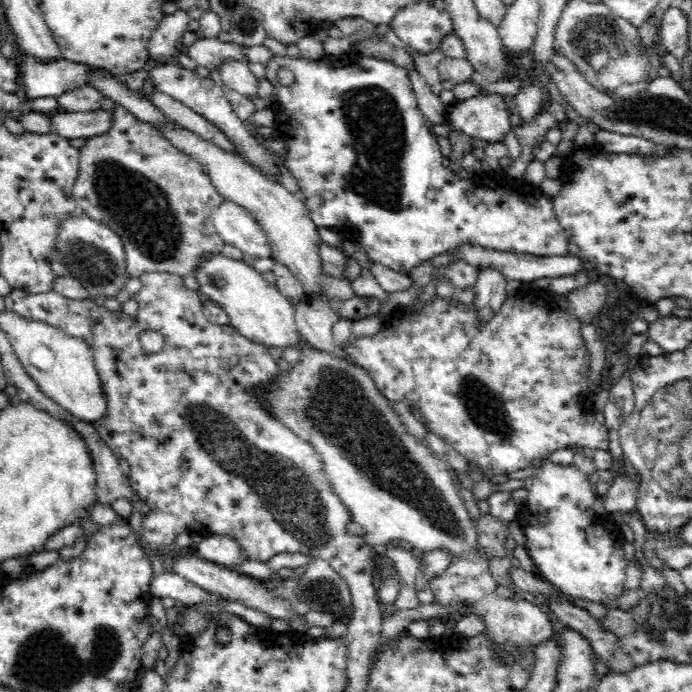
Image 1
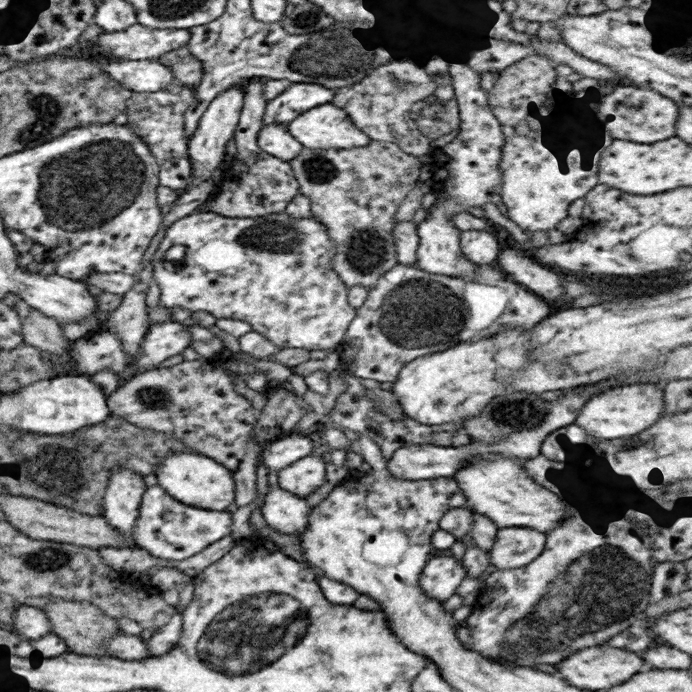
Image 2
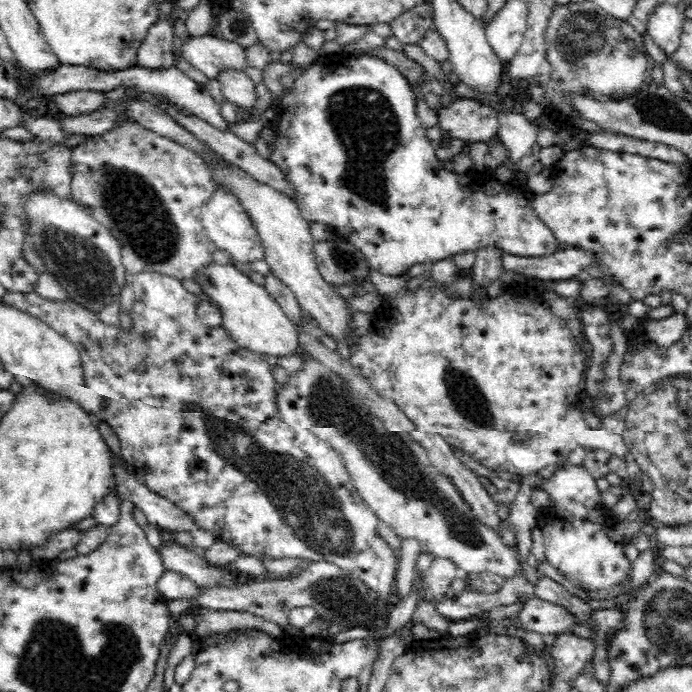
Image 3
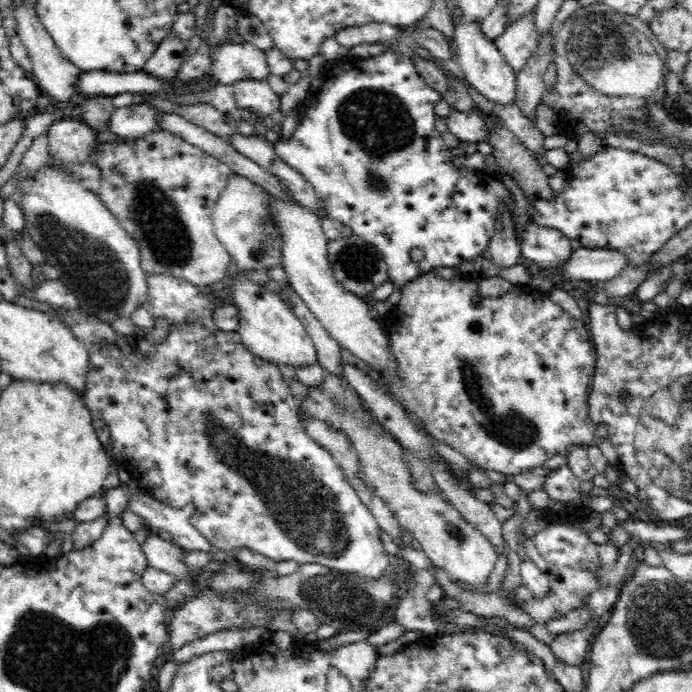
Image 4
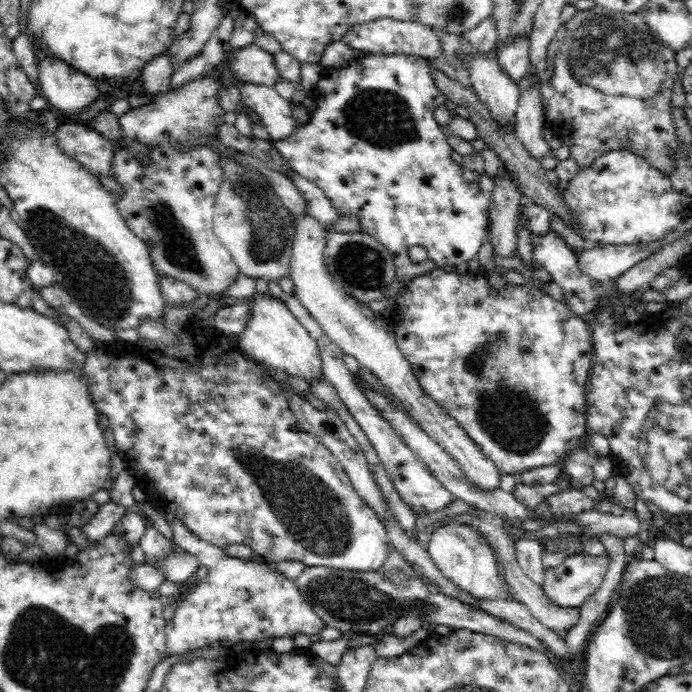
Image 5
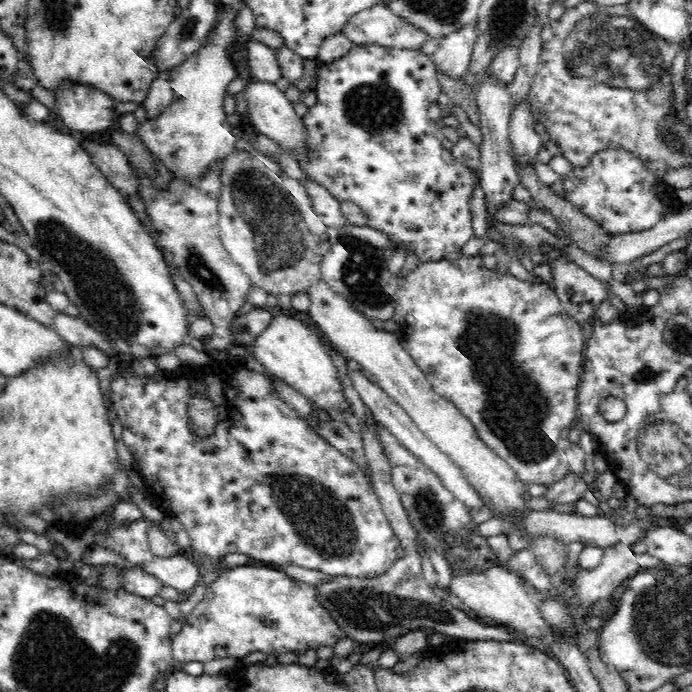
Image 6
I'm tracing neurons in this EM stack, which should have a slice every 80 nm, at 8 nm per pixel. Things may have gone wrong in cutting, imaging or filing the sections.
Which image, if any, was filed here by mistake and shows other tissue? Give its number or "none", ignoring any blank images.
2

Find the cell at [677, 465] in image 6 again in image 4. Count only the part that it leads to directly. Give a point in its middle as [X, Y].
[682, 392]

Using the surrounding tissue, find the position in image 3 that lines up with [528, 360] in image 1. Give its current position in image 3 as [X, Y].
[517, 359]

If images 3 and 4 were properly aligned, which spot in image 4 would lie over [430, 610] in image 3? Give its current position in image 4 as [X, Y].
[419, 609]

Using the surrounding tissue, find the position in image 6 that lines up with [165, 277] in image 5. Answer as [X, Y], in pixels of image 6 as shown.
[173, 285]

